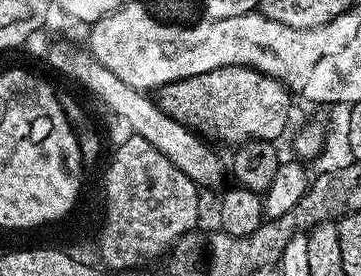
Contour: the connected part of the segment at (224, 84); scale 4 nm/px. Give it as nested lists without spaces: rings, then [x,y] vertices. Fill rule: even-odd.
[[[252,67],[212,69],[212,73],[200,73],[196,77],[188,77],[164,85],[156,95],[158,106],[176,121],[180,121],[183,125],[200,127],[206,131],[215,131],[224,142],[231,145],[248,143],[252,139],[278,141],[290,123],[290,99],[292,100],[292,92],[289,87],[286,87],[279,79],[274,79],[271,75],[266,75]]]

